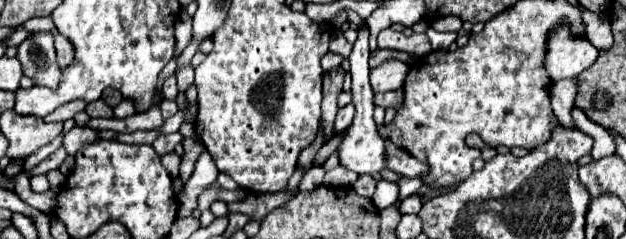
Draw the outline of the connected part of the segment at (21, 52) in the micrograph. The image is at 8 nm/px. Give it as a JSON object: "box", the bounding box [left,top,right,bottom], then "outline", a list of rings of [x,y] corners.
{"box":[18,32,62,88],"outline":[[[38,32],[30,40],[18,46],[18,60],[24,68],[24,74],[34,80],[38,86],[58,88],[62,68],[56,62],[54,36],[50,32]]]}

